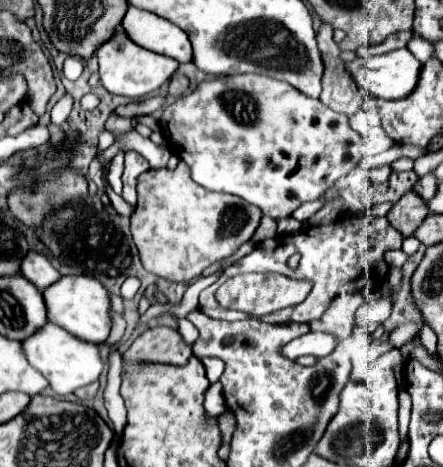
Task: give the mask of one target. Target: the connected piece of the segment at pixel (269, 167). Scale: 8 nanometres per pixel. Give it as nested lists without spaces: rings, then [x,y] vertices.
[[[241,74],[241,76],[221,76],[209,82],[201,82],[193,92],[177,98],[173,104],[165,106],[163,110],[163,118],[161,118],[161,130],[163,136],[167,138],[169,150],[171,154],[179,156],[183,162],[187,162],[187,166],[191,168],[191,178],[201,184],[207,190],[215,190],[215,192],[225,192],[225,194],[235,194],[255,206],[261,208],[261,212],[273,220],[281,220],[293,214],[295,208],[299,208],[301,204],[309,202],[309,200],[317,200],[323,196],[323,192],[327,188],[331,188],[339,178],[347,176],[351,170],[355,170],[361,164],[361,146],[363,146],[363,138],[357,130],[351,128],[349,124],[349,116],[331,110],[329,106],[325,106],[321,100],[313,100],[309,96],[305,96],[303,92],[297,92],[293,86],[281,82],[281,80],[273,80],[269,76],[257,76],[257,74]]]

